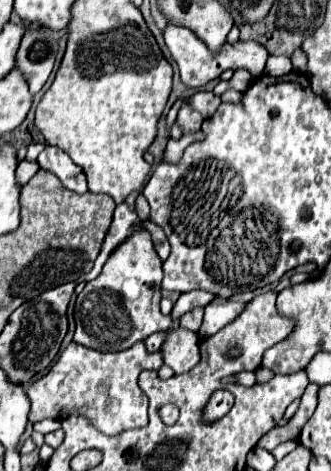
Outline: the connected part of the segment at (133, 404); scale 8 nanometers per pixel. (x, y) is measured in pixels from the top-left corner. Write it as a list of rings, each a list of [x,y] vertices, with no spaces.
[[[72,341],[48,375],[28,387],[28,397],[32,401],[30,423],[42,419],[64,419],[74,413],[92,421],[98,431],[110,437],[128,429],[144,427],[148,423],[148,397],[138,387],[138,375],[143,370],[158,371],[162,365],[162,351],[148,353],[142,341],[118,353],[94,351]]]

